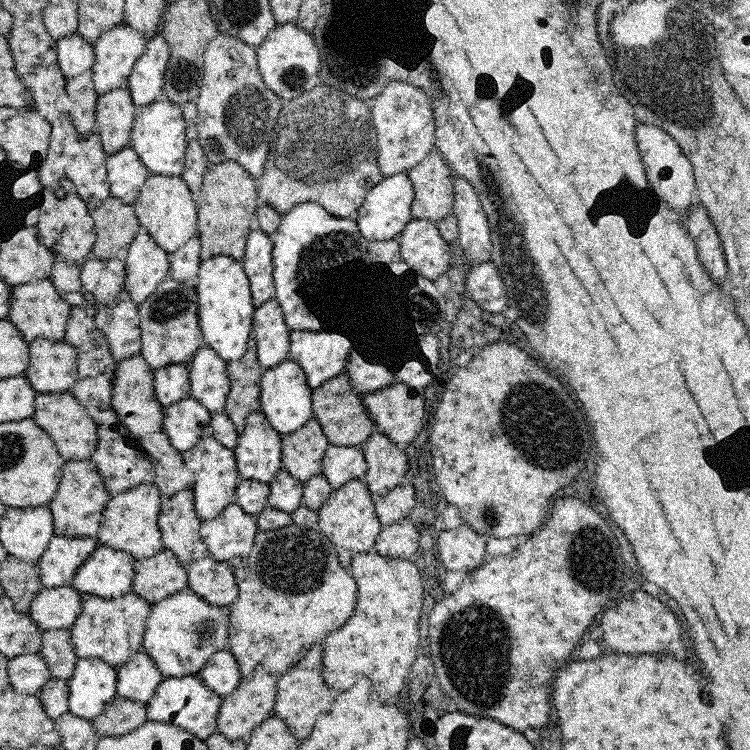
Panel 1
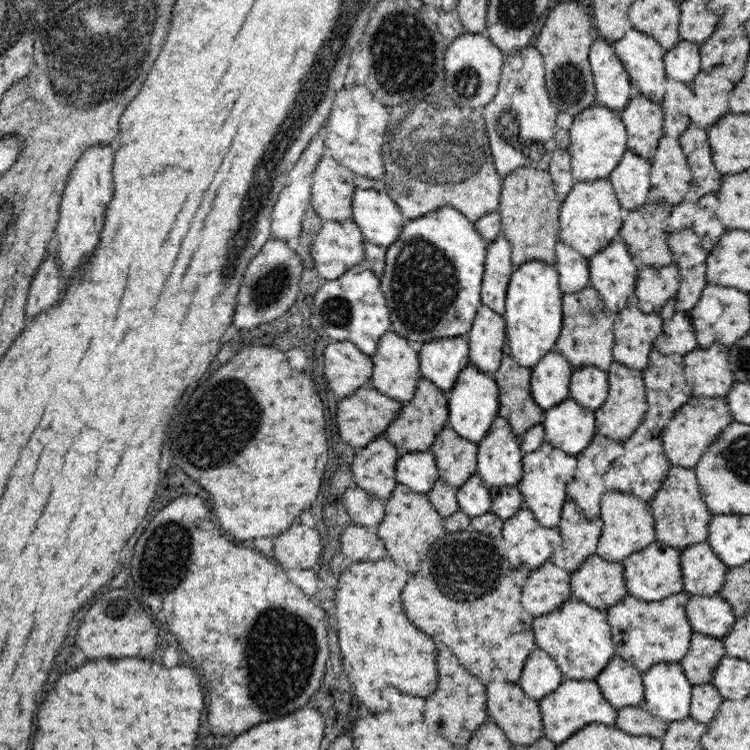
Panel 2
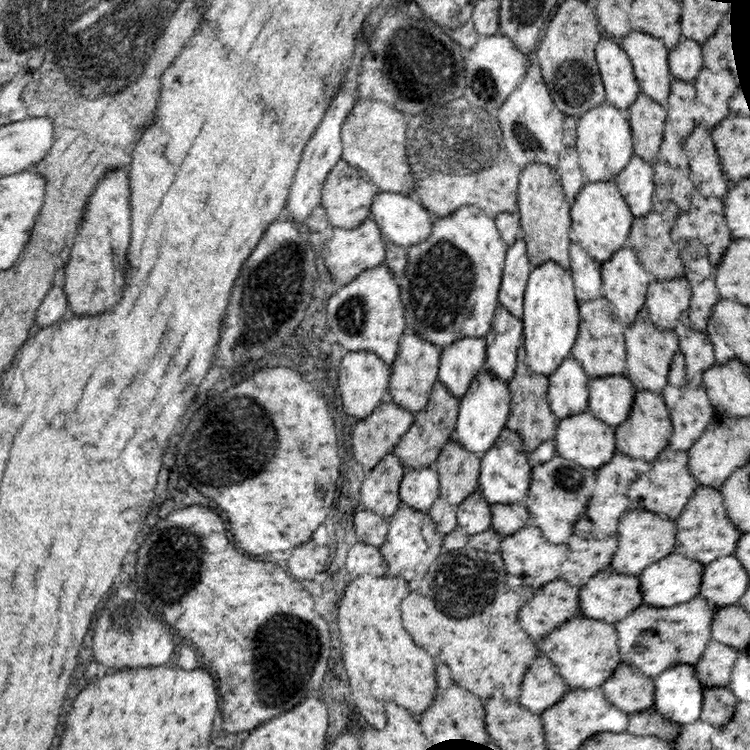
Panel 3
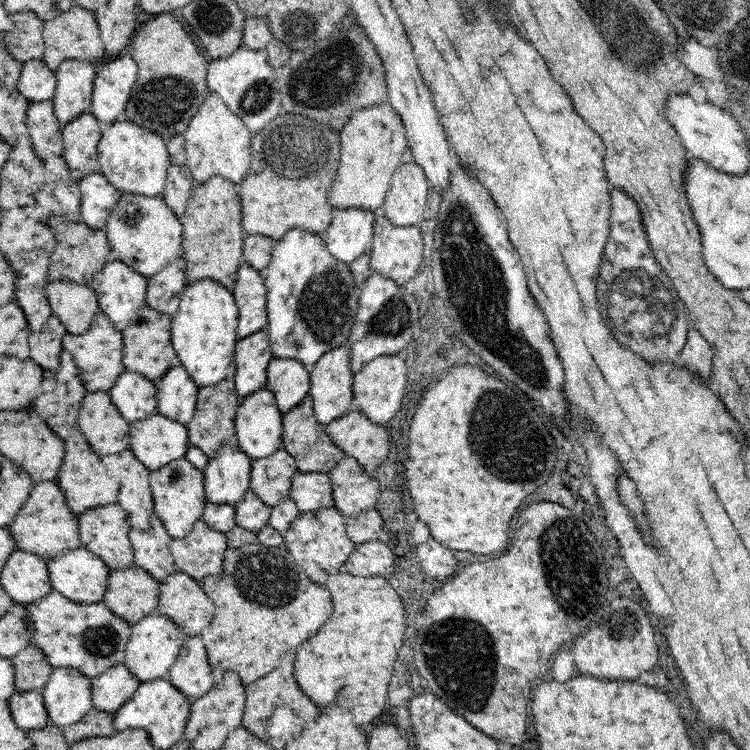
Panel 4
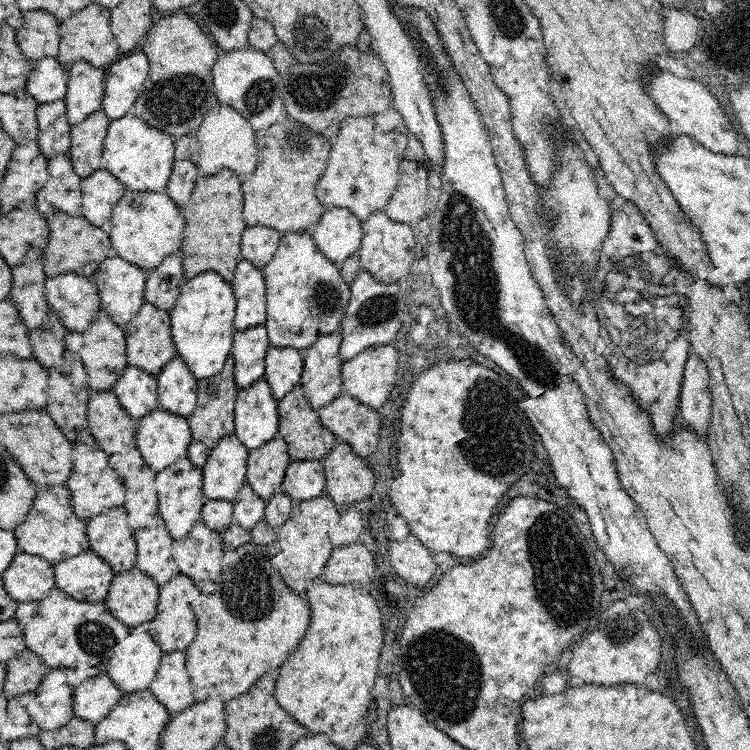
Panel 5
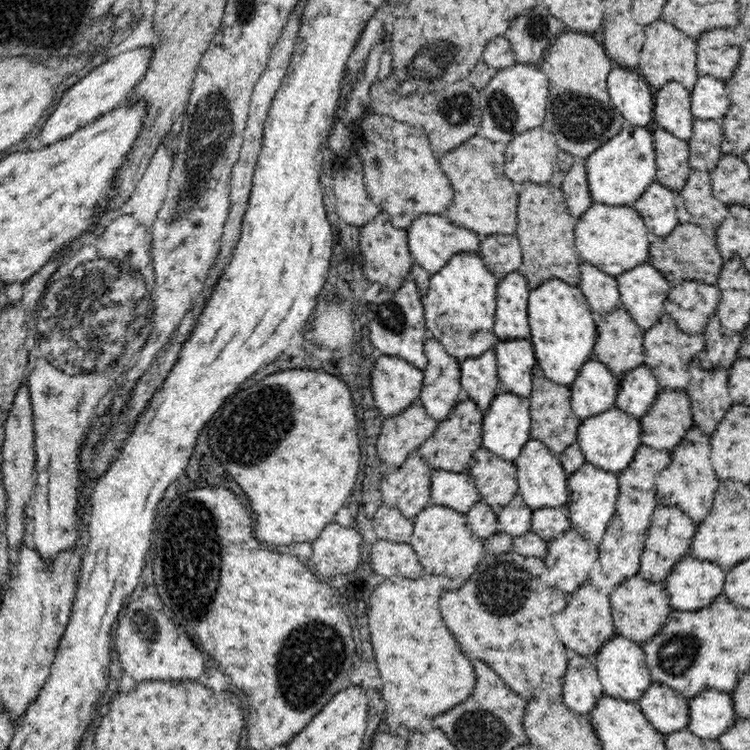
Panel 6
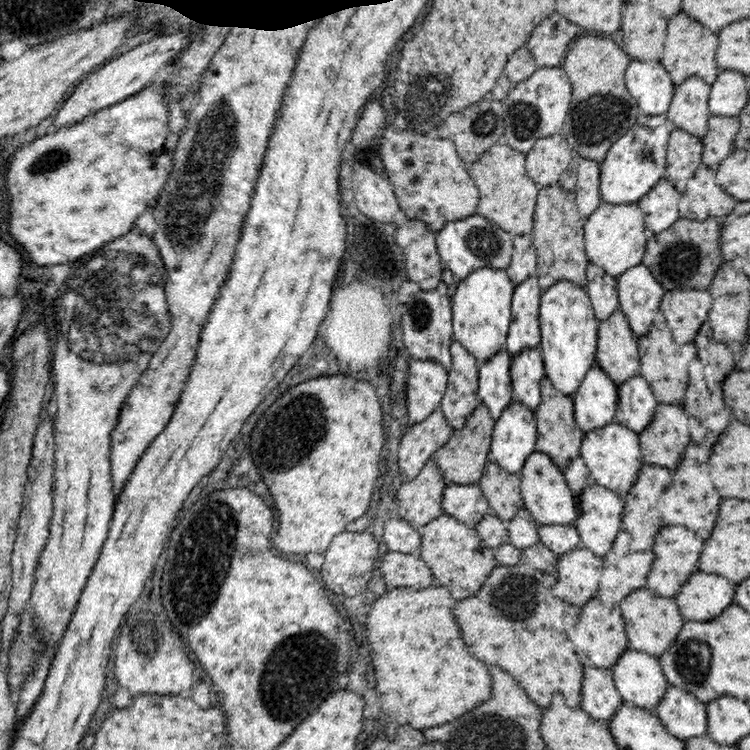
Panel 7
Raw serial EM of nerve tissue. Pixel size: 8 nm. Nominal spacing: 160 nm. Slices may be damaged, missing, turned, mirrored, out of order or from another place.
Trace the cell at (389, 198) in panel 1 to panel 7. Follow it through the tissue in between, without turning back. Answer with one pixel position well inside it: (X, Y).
(463, 246)

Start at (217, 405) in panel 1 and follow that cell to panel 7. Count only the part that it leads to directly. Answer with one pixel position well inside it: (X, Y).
(595, 403)

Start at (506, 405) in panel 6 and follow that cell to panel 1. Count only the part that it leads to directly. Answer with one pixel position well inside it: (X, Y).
(285, 401)

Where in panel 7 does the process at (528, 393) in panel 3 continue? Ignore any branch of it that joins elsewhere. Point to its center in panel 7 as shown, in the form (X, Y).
(558, 435)

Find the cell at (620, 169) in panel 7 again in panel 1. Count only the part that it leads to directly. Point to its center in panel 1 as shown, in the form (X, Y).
(157, 135)

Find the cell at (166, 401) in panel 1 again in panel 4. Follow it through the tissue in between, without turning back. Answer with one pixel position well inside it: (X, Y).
(134, 398)

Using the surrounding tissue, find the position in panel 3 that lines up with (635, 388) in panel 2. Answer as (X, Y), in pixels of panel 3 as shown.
(647, 401)

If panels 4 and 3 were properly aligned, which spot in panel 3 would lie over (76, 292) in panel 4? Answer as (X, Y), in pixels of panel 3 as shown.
(670, 293)

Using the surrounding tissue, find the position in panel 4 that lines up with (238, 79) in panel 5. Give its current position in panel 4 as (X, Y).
(223, 87)

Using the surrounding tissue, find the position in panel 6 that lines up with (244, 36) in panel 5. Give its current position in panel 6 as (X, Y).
(507, 46)

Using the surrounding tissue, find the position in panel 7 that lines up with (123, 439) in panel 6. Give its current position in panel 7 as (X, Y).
(147, 432)

